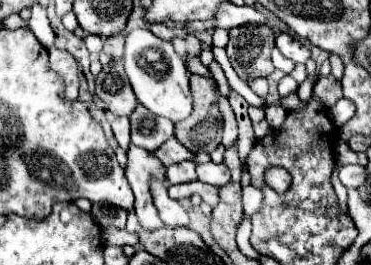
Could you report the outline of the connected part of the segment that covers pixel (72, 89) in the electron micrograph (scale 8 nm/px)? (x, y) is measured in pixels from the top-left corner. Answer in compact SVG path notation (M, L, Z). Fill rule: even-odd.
M50 47L48 53L50 53L50 67L64 77L66 97L76 99L78 97L78 83L80 83L80 69L78 69L76 59L68 51L62 51L58 47Z

